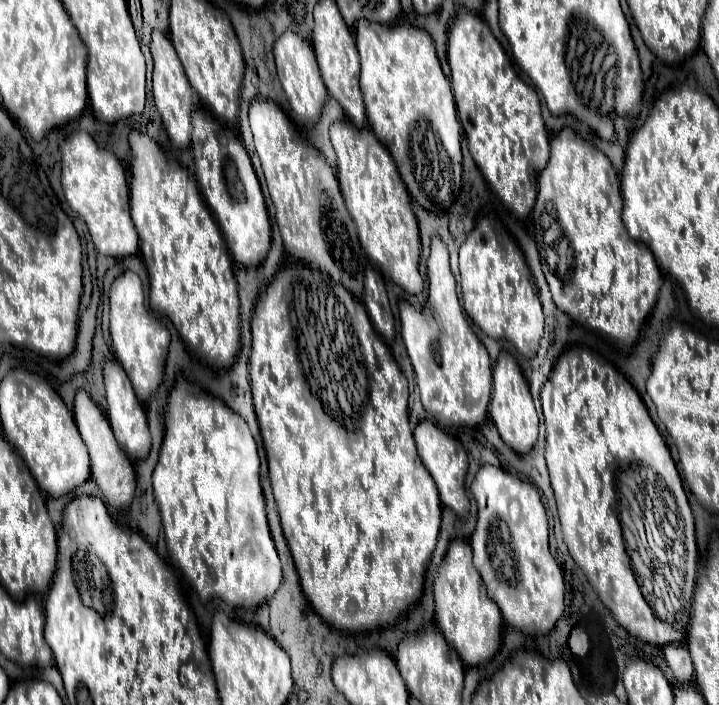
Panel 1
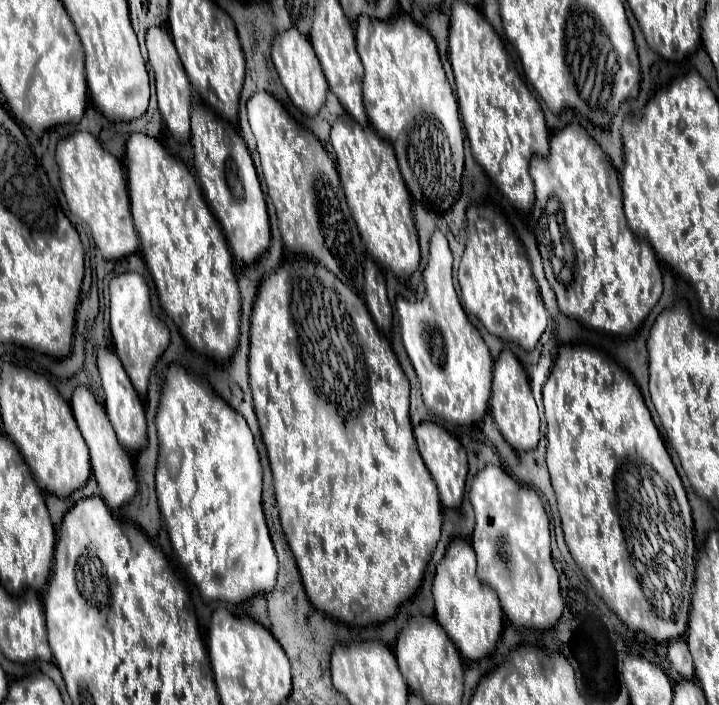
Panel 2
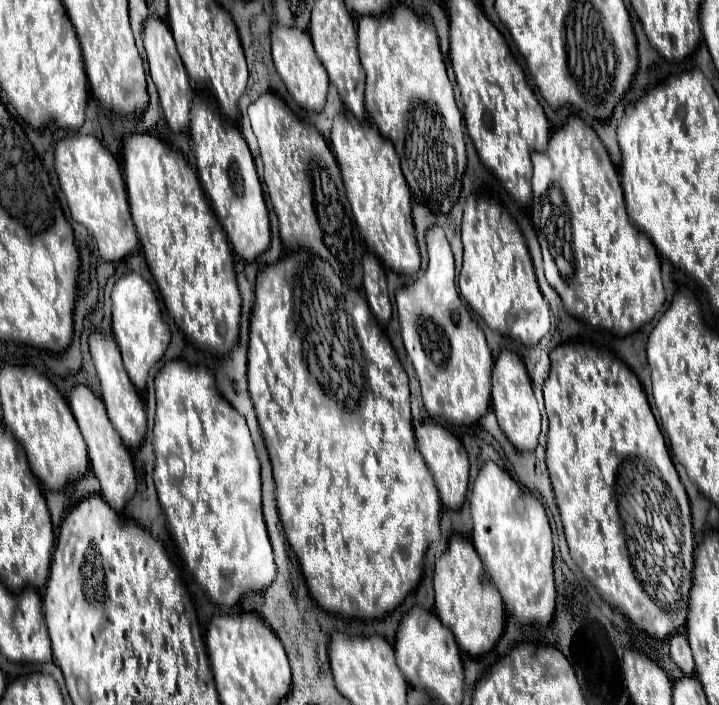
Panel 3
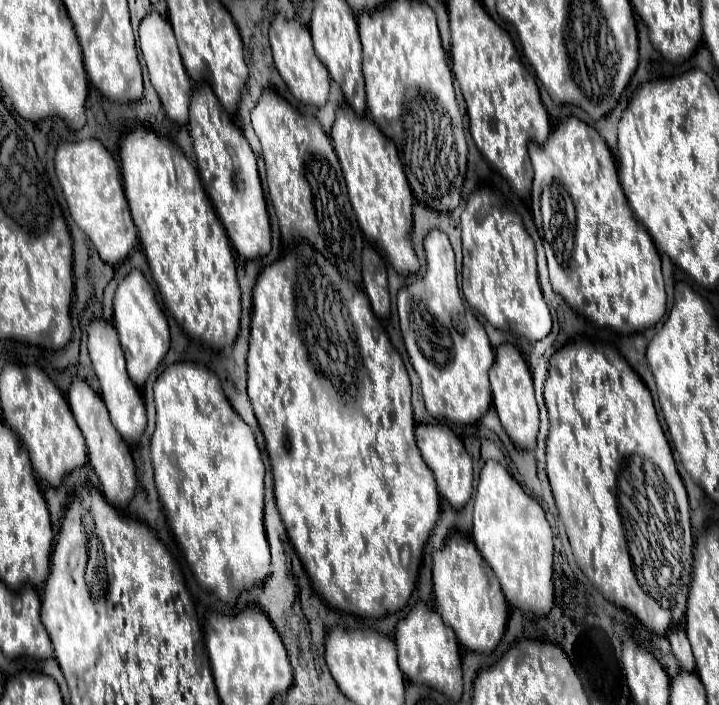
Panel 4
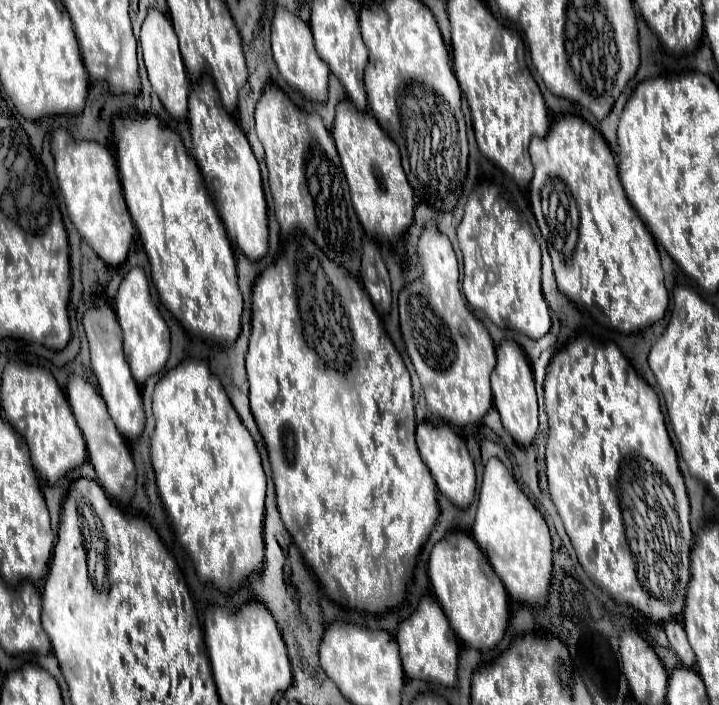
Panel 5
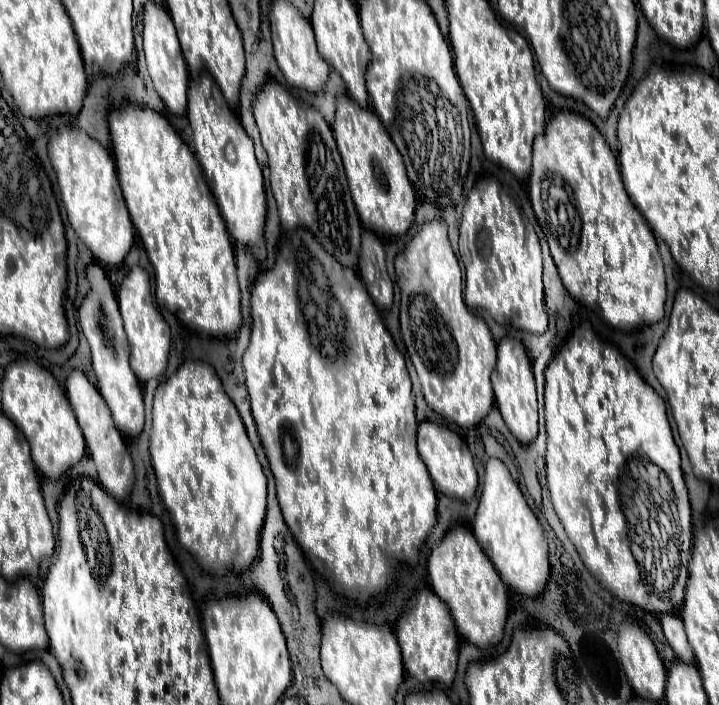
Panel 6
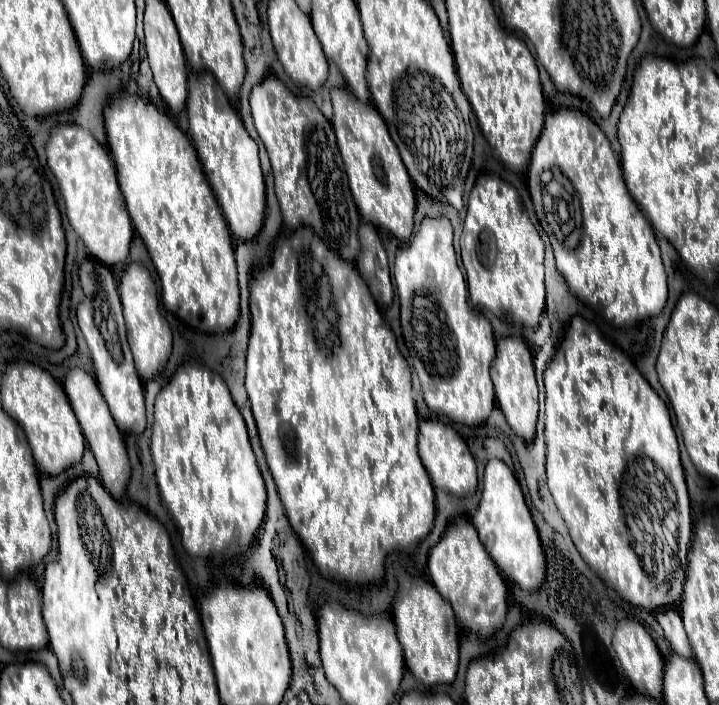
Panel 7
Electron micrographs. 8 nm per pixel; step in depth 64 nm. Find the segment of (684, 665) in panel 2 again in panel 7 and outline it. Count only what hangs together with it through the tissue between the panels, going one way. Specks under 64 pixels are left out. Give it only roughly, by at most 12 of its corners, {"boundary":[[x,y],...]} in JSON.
{"boundary":[[678,610],[656,614],[672,650],[692,658],[692,648]]}

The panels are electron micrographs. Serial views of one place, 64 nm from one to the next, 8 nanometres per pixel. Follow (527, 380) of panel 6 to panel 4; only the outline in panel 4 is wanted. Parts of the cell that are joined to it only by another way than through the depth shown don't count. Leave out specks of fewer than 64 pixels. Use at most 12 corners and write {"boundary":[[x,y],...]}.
{"boundary":[[512,344],[496,348],[492,402],[516,448],[540,426],[532,376]]}

